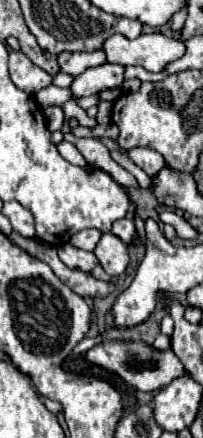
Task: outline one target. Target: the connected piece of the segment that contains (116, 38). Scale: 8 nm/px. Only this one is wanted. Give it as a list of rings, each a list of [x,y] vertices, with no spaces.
[[[161,33],[139,35],[133,41],[121,35],[111,35],[103,43],[103,51],[109,63],[121,63],[125,67],[141,65],[147,71],[161,71],[167,63],[179,59],[185,53],[185,45]]]

